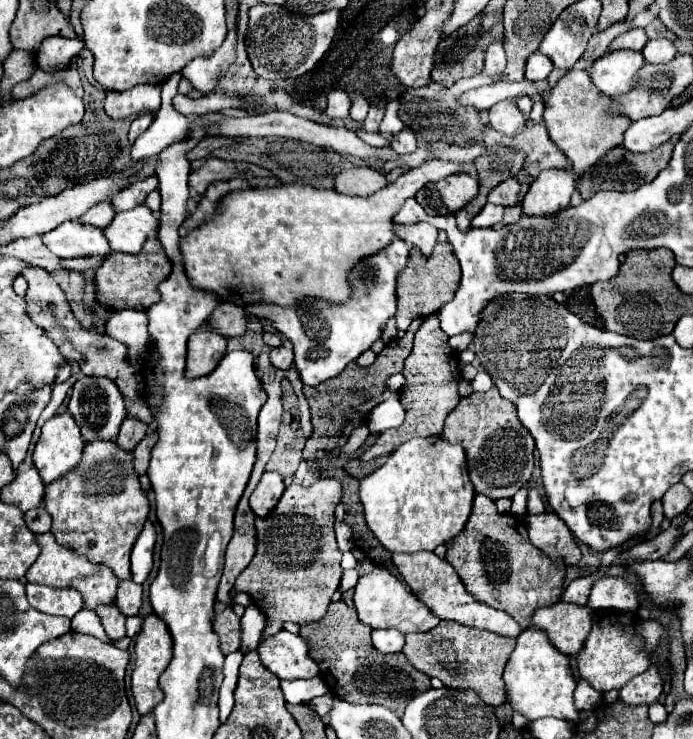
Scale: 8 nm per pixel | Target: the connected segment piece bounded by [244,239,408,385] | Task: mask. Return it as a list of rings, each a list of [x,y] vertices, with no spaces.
[[[394,239],[376,255],[360,259],[348,273],[352,285],[350,299],[344,303],[328,303],[324,299],[300,299],[292,307],[272,303],[246,305],[246,313],[270,319],[272,325],[286,335],[294,345],[294,367],[304,385],[320,385],[336,377],[360,353],[368,351],[374,341],[382,337],[388,319],[396,313],[396,275],[406,267],[408,247],[404,241]]]

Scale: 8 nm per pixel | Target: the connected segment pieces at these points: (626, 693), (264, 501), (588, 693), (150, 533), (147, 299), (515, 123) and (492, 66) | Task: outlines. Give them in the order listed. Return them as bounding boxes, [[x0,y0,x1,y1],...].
[[620,663,664,705],[250,471,284,515],[574,681,602,711],[132,521,156,583],[94,239,170,311],[490,101,528,137],[484,41,506,81]]

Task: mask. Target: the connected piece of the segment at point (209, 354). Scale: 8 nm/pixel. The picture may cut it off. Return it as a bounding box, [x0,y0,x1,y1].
[186,327,228,377]

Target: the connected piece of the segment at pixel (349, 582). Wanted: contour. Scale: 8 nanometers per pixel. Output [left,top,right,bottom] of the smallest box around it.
[340,568,358,591]

